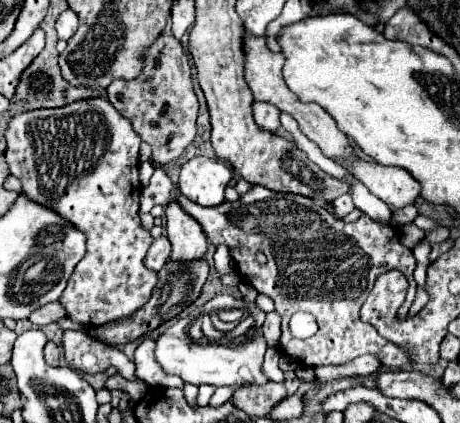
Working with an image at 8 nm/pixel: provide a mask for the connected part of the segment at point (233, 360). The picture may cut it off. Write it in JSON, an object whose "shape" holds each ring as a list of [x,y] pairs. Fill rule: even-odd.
{"shape":[[[192,314],[190,318],[178,320],[172,328],[168,328],[166,334],[162,334],[156,342],[156,360],[158,364],[168,372],[180,376],[184,382],[190,384],[212,384],[212,386],[250,386],[250,384],[266,384],[268,378],[262,372],[264,354],[268,350],[266,340],[262,332],[258,330],[256,336],[240,346],[220,346],[220,344],[198,344],[188,336],[188,326],[198,314]]]}

